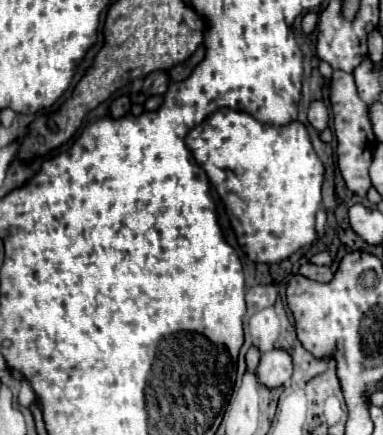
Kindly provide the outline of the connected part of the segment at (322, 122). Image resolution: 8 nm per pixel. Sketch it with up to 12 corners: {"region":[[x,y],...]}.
{"region":[[312,101],[310,123],[324,131],[328,125],[328,107],[324,101]]}

